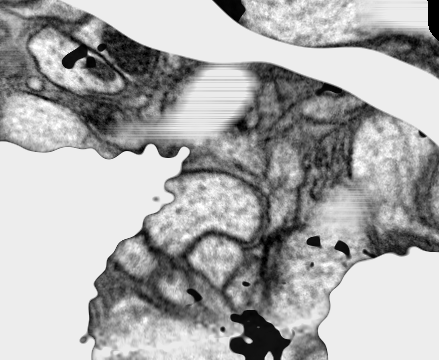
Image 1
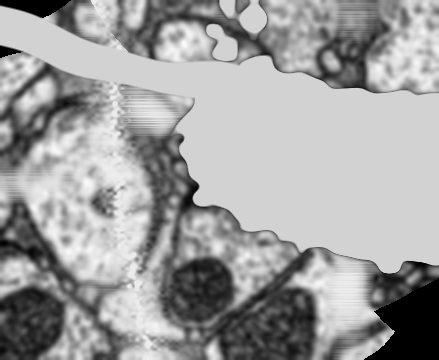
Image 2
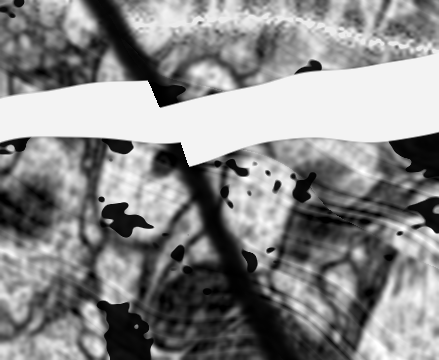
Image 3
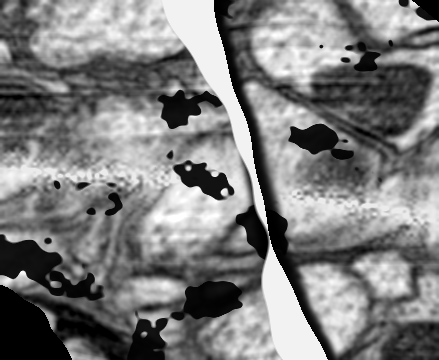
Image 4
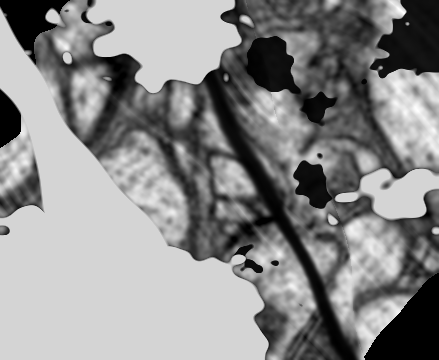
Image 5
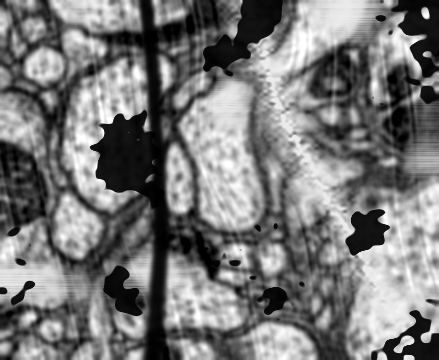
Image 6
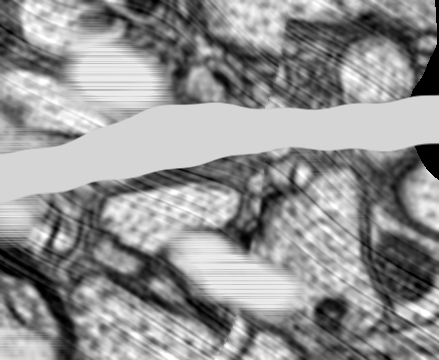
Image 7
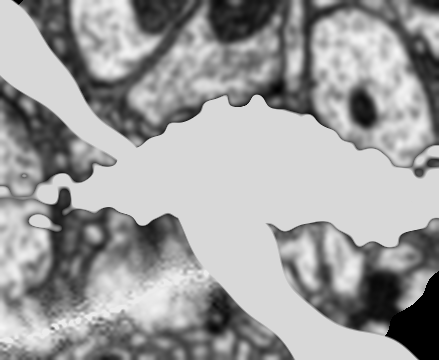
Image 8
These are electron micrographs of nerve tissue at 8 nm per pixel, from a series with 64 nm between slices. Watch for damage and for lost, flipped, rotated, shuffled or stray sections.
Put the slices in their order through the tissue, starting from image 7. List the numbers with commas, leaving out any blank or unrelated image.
7, 6, 1, 5, 4, 2, 8, 3

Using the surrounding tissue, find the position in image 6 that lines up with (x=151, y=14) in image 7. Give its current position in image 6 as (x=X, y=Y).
(x=382, y=130)

